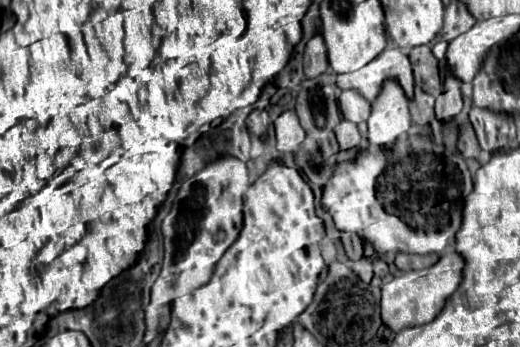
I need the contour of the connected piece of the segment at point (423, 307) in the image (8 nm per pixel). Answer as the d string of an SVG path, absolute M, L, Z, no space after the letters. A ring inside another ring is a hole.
M444 253L440 261L422 271L406 271L394 277L390 283L382 285L382 323L392 331L402 331L406 327L418 327L430 323L442 309L446 299L456 291L458 283L462 281L462 267L464 259L456 253Z

